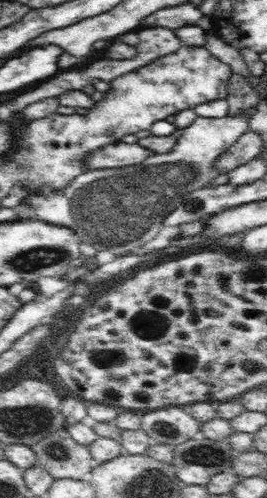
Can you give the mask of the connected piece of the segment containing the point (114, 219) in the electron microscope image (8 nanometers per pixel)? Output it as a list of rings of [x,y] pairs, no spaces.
[[[242,115],[222,118],[196,117],[187,127],[182,129],[178,137],[178,144],[174,152],[150,156],[141,163],[114,169],[88,170],[79,174],[74,180],[61,191],[52,191],[48,196],[40,193],[23,194],[26,200],[23,202],[28,210],[42,218],[44,222],[54,225],[70,227],[78,236],[85,248],[93,250],[106,250],[107,248],[120,248],[120,246],[140,246],[148,244],[158,234],[158,226],[164,216],[170,210],[174,210],[183,197],[198,188],[208,187],[208,182],[219,174],[214,171],[214,160],[220,157],[230,146],[233,146],[242,136],[248,132],[249,120]]]

